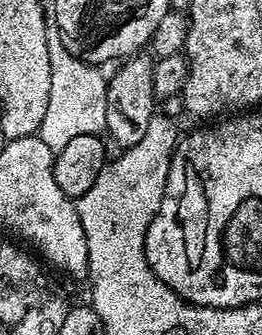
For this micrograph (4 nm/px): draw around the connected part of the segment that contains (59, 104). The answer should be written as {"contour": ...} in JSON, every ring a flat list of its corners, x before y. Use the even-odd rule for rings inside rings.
{"contour":[[53,20,46,23,48,40,48,64,52,68,52,88,48,92,48,109,40,124,37,137,48,144,48,148,60,151,75,136,101,135,106,128,108,96,106,95,107,75,101,74,97,65,80,60,68,52,62,42,62,32]]}

